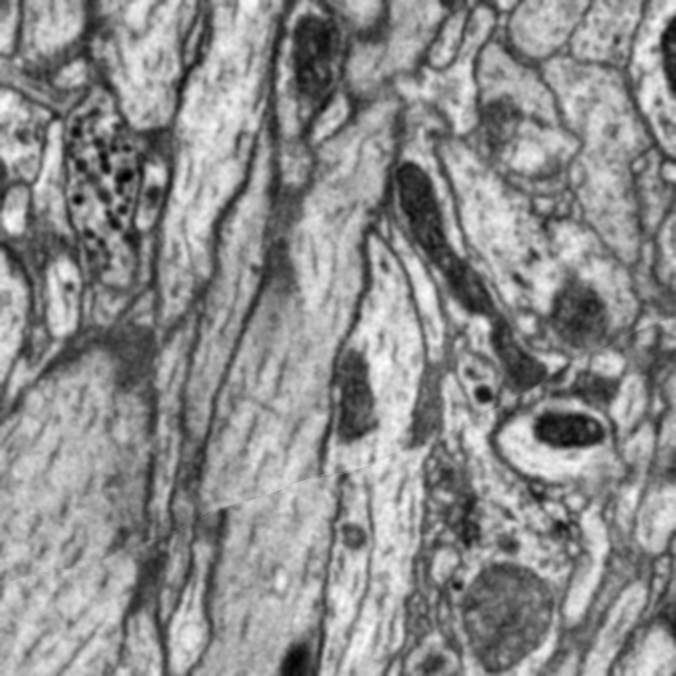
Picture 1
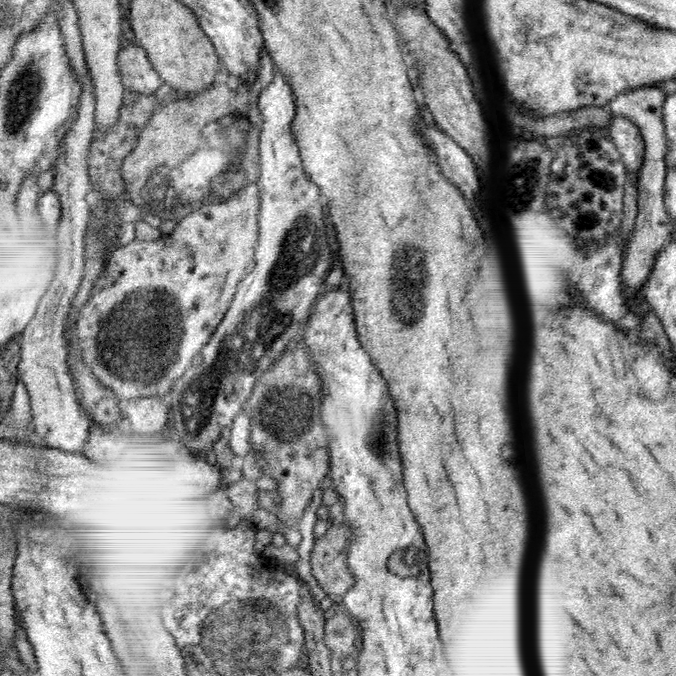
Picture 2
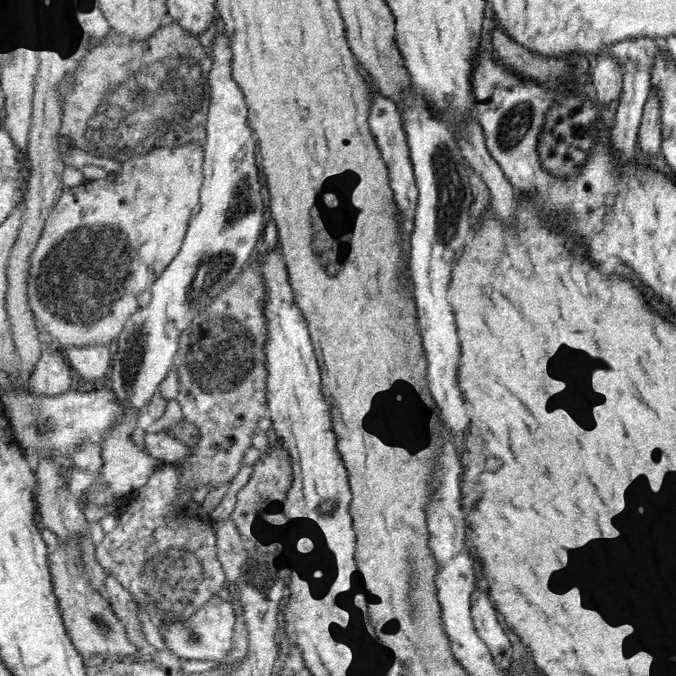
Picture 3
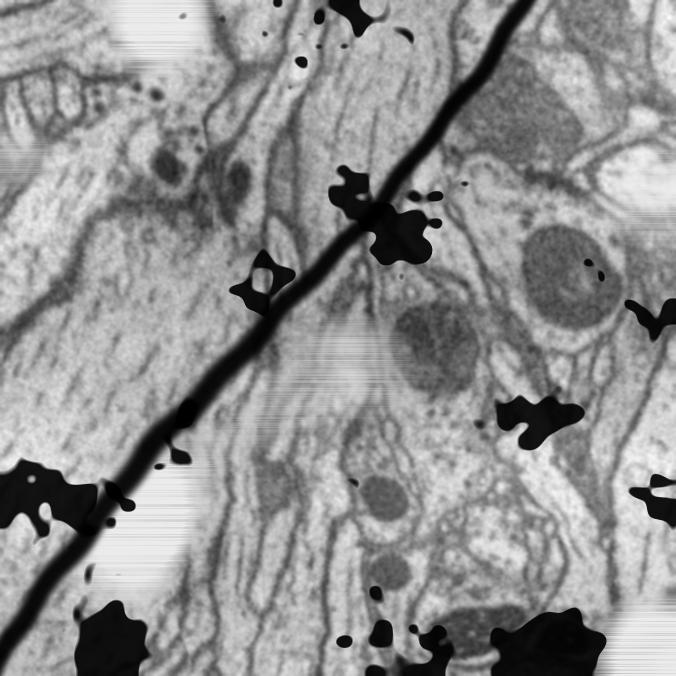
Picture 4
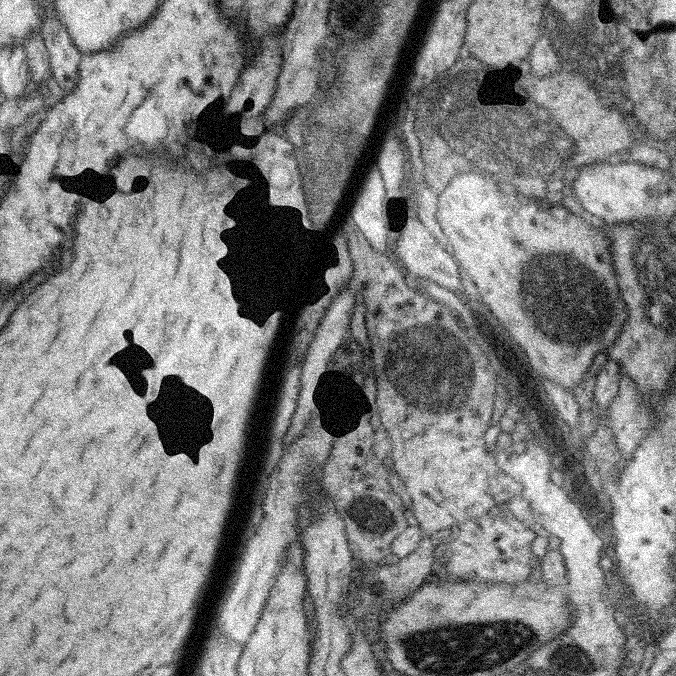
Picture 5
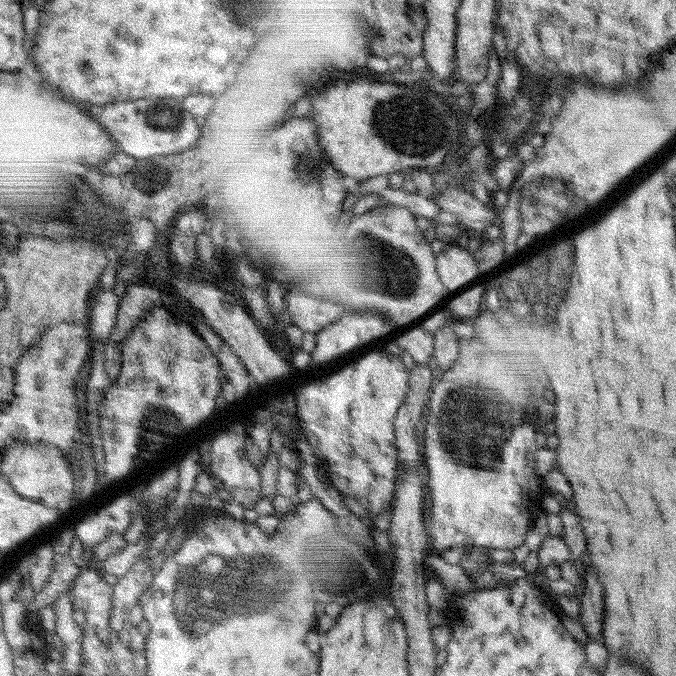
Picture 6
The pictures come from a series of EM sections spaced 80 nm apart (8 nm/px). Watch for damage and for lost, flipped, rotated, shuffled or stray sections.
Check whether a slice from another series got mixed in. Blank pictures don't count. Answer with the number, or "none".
6

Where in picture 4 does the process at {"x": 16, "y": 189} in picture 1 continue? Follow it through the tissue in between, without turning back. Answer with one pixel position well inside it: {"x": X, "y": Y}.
{"x": 17, "y": 121}

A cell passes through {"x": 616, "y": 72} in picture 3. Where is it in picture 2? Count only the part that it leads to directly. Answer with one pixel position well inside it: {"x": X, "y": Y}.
{"x": 626, "y": 139}

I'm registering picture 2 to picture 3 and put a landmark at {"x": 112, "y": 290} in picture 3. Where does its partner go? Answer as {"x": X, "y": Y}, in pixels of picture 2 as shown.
{"x": 168, "y": 351}

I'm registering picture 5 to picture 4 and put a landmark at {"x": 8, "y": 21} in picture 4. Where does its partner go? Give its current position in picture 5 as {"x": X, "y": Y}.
{"x": 7, "y": 0}

